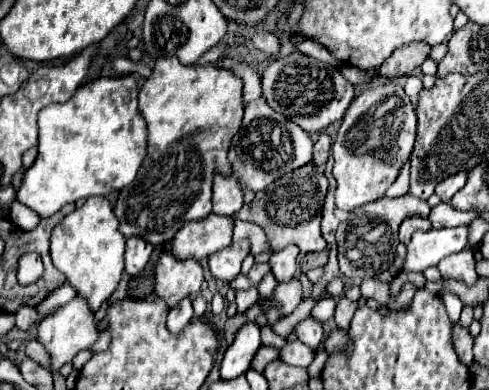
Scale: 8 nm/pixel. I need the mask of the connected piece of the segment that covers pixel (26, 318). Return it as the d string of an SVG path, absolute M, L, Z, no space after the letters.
M22 306L22 308L16 312L16 328L20 328L20 330L28 330L36 320L38 320L38 314L36 314L36 310L30 308L30 306Z

